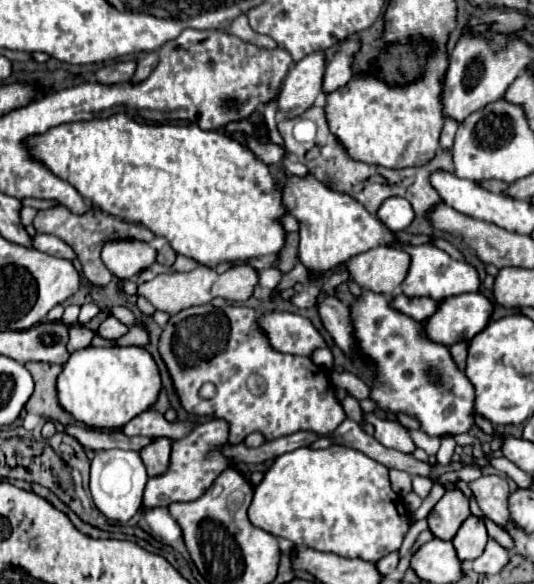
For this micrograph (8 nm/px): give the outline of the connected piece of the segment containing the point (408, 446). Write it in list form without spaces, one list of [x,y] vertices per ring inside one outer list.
[[[367,415],[367,421],[375,427],[375,439],[379,443],[383,443],[389,449],[397,449],[403,453],[413,453],[415,451],[415,443],[409,435],[409,431],[399,423],[399,421],[391,421],[391,419],[381,419],[377,415]]]

